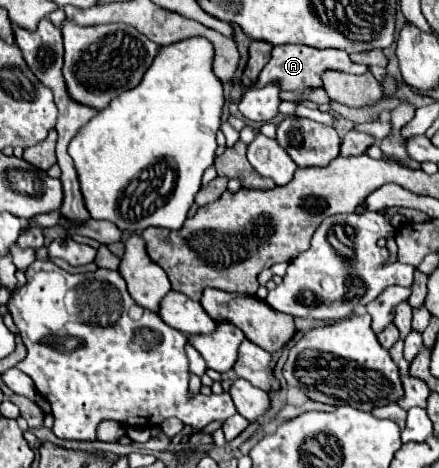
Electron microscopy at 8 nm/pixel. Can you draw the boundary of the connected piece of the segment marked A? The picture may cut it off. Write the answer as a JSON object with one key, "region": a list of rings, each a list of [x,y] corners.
{"region":[[[277,45],[273,47],[269,63],[263,67],[255,87],[265,87],[269,83],[277,83],[281,91],[295,91],[303,93],[305,89],[321,89],[323,81],[321,75],[325,71],[343,71],[343,73],[353,73],[353,75],[363,75],[367,73],[365,65],[357,65],[349,59],[349,53],[341,49],[315,49],[307,45]]]}

